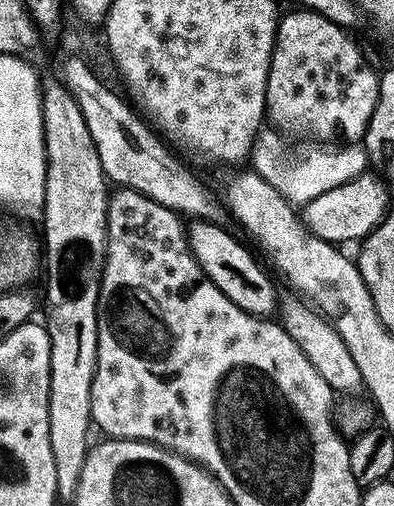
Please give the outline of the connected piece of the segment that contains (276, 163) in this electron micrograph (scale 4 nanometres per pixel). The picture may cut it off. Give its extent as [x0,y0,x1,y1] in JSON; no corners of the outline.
[249,128,368,204]

